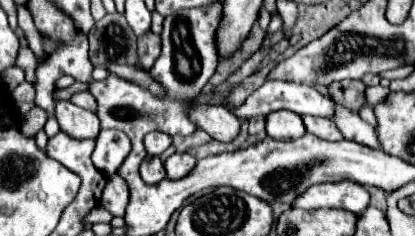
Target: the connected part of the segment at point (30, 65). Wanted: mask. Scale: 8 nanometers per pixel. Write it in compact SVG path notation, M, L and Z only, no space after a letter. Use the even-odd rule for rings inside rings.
M20 48L16 64L18 64L18 66L22 66L22 68L26 70L26 80L28 80L28 82L34 82L36 58L34 58L34 54L32 54L32 50L30 50L30 48Z

